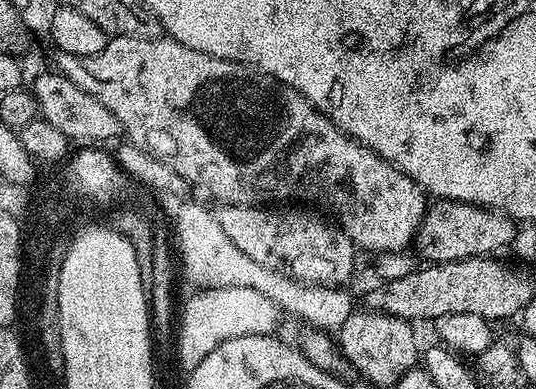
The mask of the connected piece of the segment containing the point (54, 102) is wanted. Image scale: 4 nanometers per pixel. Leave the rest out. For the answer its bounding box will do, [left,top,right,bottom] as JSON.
[31,69,122,145]

